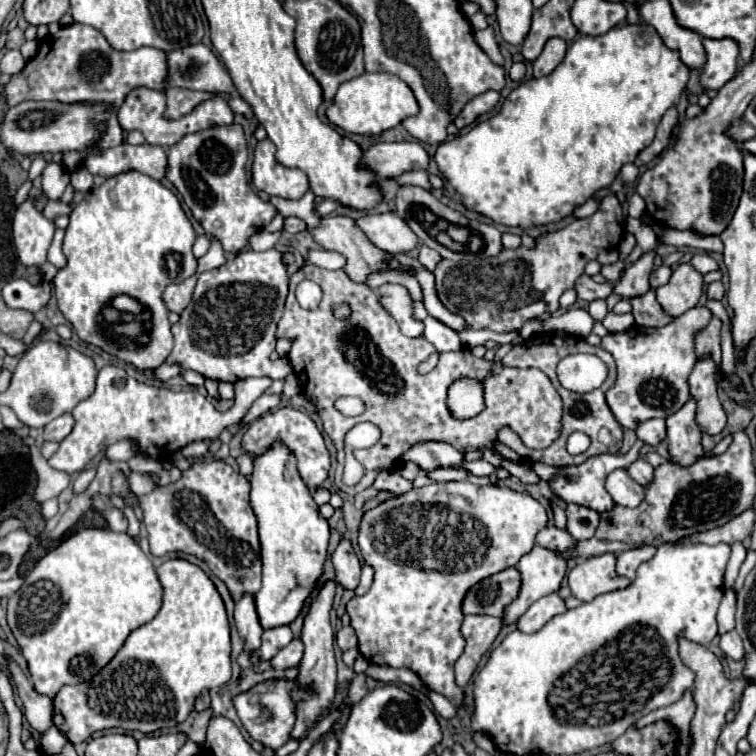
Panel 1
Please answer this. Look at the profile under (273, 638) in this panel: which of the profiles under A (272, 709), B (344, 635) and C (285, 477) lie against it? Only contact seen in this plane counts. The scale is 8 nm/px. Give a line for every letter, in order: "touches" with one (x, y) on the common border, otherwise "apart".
A: apart
B: apart
C: touches (276, 627)

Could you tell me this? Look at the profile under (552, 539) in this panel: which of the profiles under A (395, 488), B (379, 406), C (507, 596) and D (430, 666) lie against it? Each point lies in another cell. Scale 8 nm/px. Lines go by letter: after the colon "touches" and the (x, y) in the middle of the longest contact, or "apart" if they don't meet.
A: apart
B: apart
C: apart
D: touches (537, 533)

